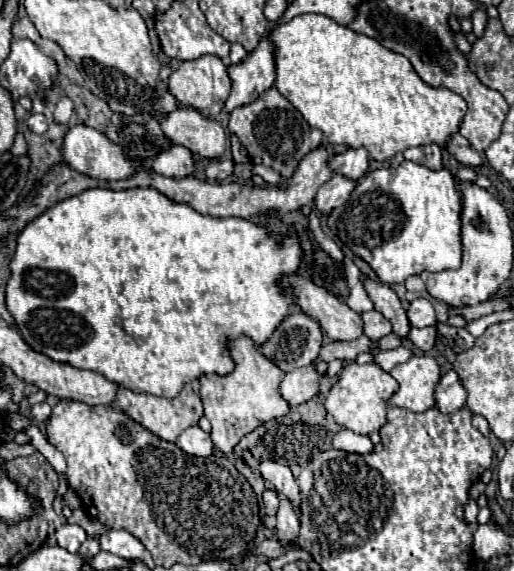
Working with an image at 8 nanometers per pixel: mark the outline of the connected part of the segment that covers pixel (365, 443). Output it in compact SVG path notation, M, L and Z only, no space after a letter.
M342 429L340 433L334 435L332 439L332 447L334 449L342 449L346 453L372 453L374 443L370 441L368 435L356 435L350 429Z

